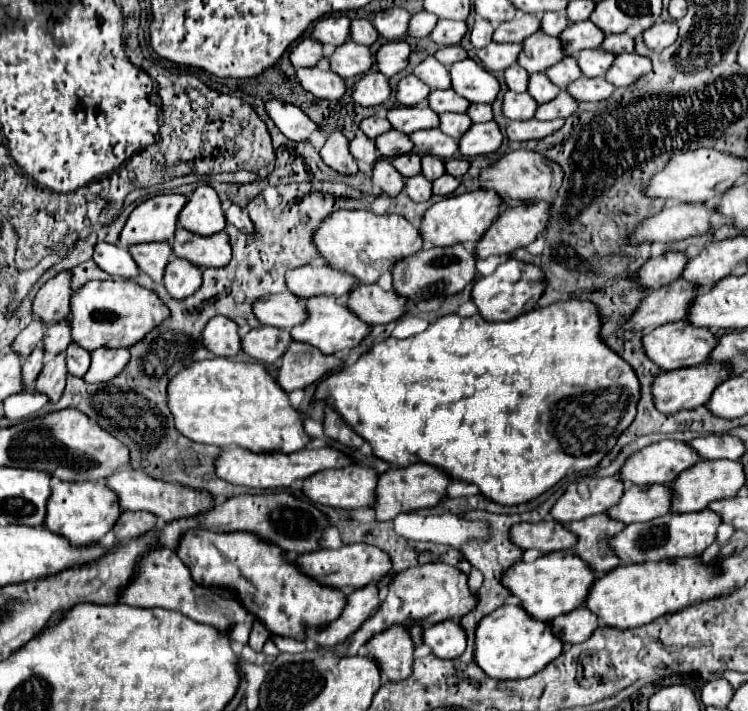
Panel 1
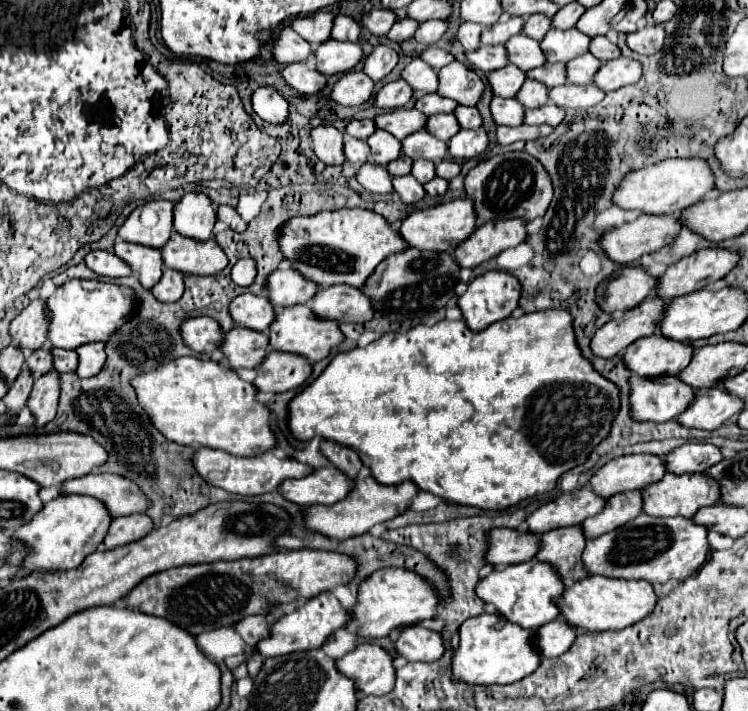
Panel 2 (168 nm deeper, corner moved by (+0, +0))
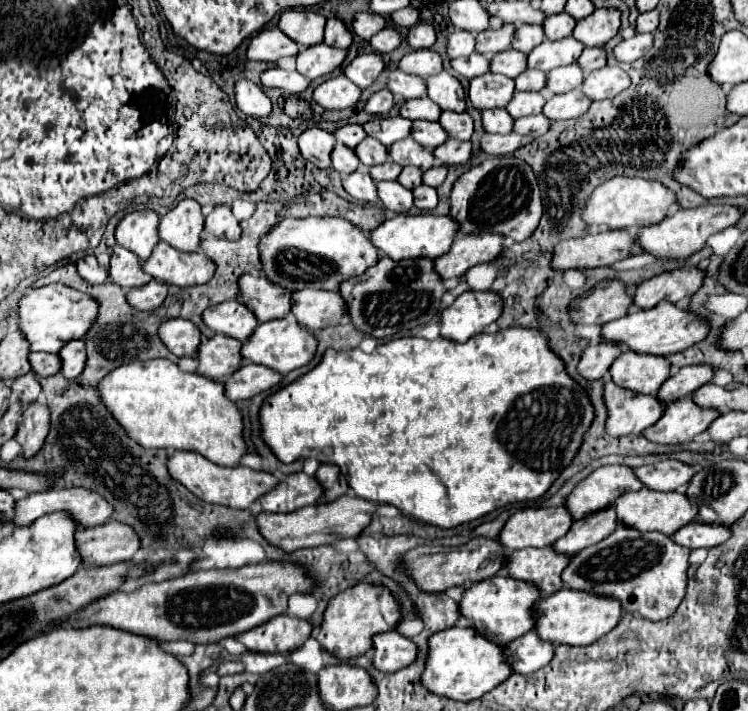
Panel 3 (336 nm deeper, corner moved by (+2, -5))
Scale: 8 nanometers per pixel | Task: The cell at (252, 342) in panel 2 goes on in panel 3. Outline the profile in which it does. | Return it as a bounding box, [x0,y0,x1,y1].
[195,335,241,381]

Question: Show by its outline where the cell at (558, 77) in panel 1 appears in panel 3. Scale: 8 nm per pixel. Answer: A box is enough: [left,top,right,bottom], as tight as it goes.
[515,71,545,91]

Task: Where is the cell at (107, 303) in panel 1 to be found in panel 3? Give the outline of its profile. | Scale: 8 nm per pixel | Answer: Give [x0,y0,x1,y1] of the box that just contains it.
[17,283,97,353]

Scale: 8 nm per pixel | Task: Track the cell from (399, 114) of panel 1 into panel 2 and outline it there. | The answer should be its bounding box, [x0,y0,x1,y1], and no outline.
[375,108,427,140]

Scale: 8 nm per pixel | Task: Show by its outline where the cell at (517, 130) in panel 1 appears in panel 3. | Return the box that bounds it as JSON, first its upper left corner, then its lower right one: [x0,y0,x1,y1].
[481,133,523,155]

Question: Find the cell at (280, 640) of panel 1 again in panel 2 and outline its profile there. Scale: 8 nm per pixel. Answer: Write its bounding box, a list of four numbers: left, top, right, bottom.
[231,616,267,646]

